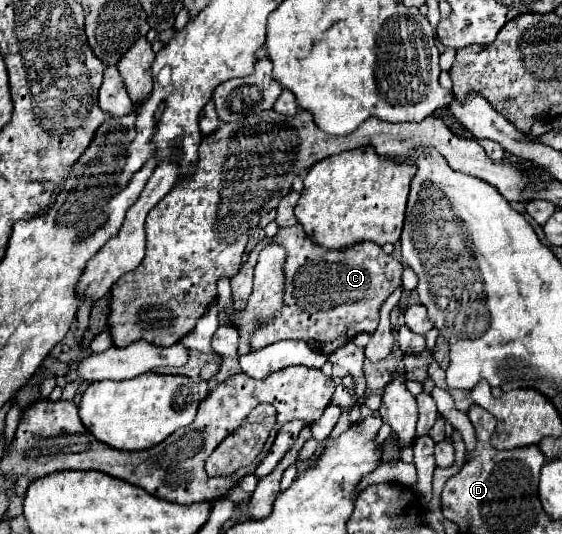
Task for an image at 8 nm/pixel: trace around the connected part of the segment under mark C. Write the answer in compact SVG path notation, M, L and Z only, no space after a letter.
M296 224L292 228L280 228L274 238L264 238L256 244L248 262L242 264L240 272L230 280L236 310L246 308L258 254L268 244L284 246L284 276L290 276L290 300L284 302L280 314L274 318L274 342L286 338L304 340L312 350L328 356L354 336L362 332L372 334L380 320L380 306L402 284L402 264L394 256L384 254L378 244L362 242L344 250L326 250L316 246L304 234L302 226Z

